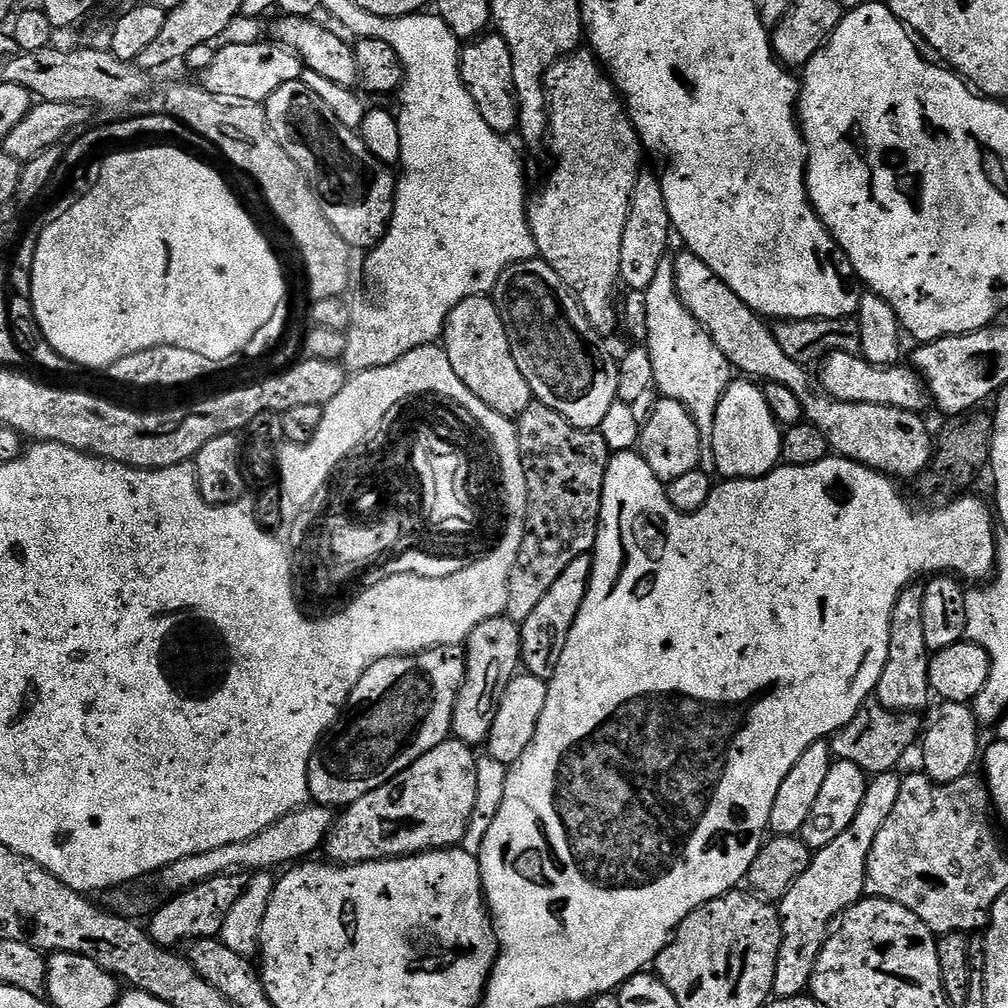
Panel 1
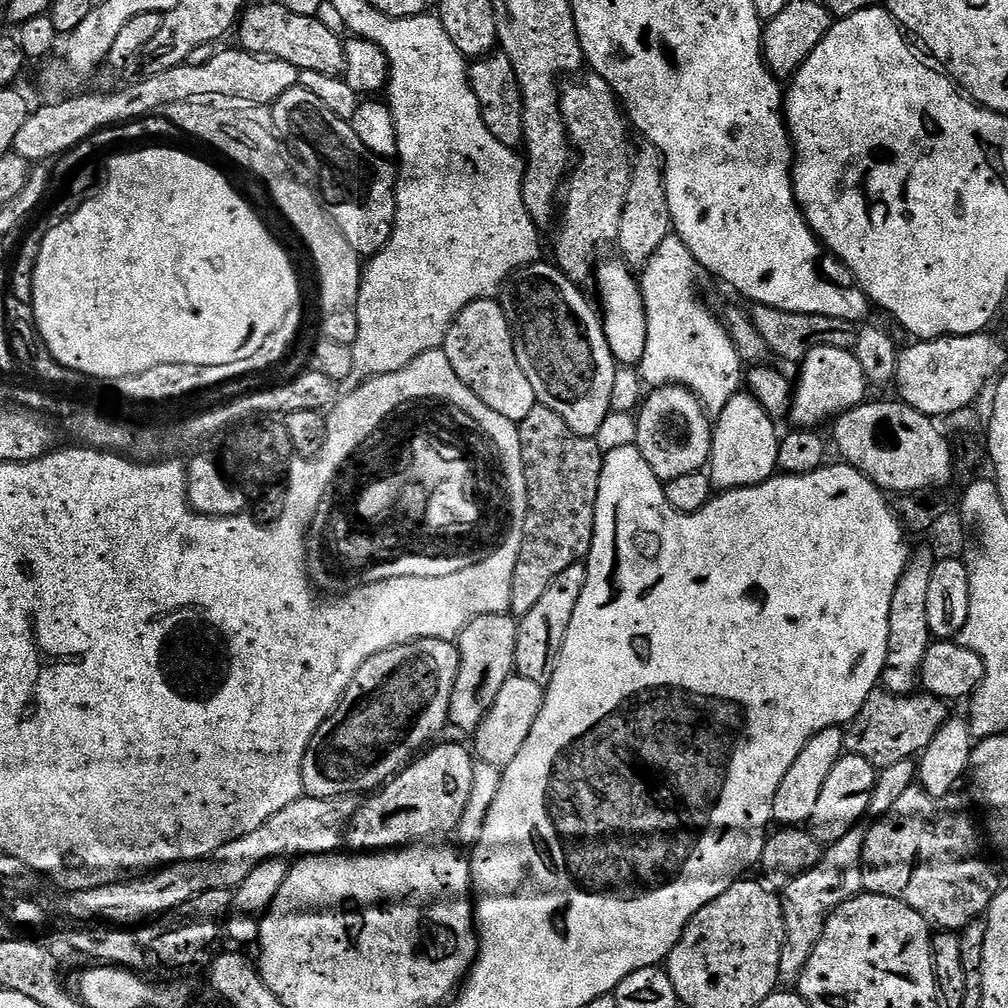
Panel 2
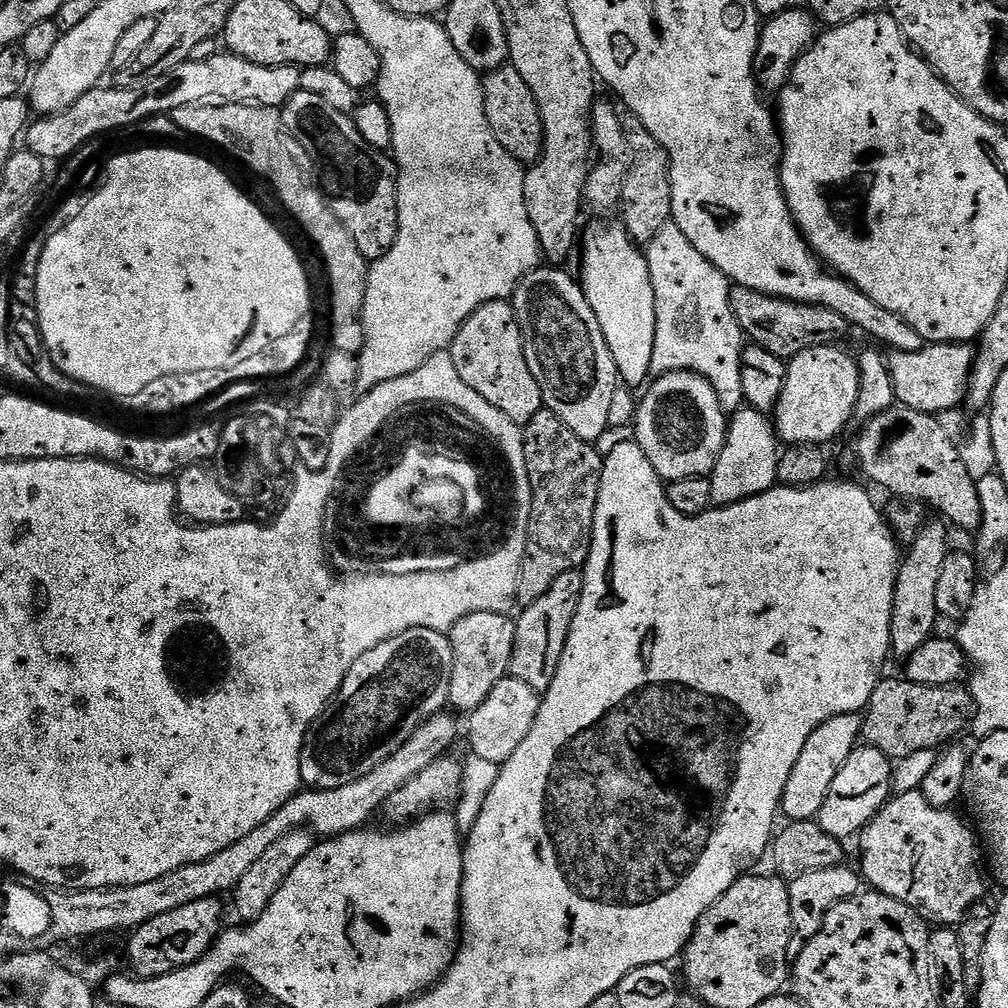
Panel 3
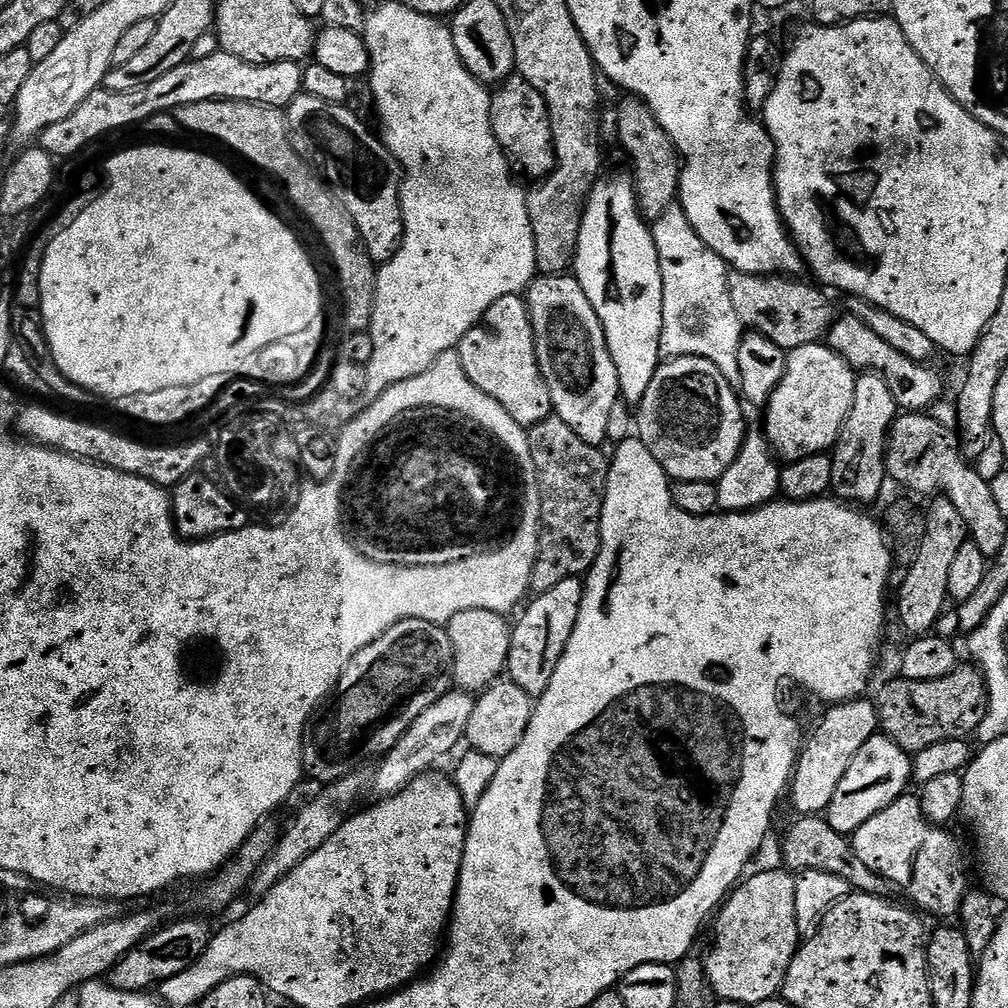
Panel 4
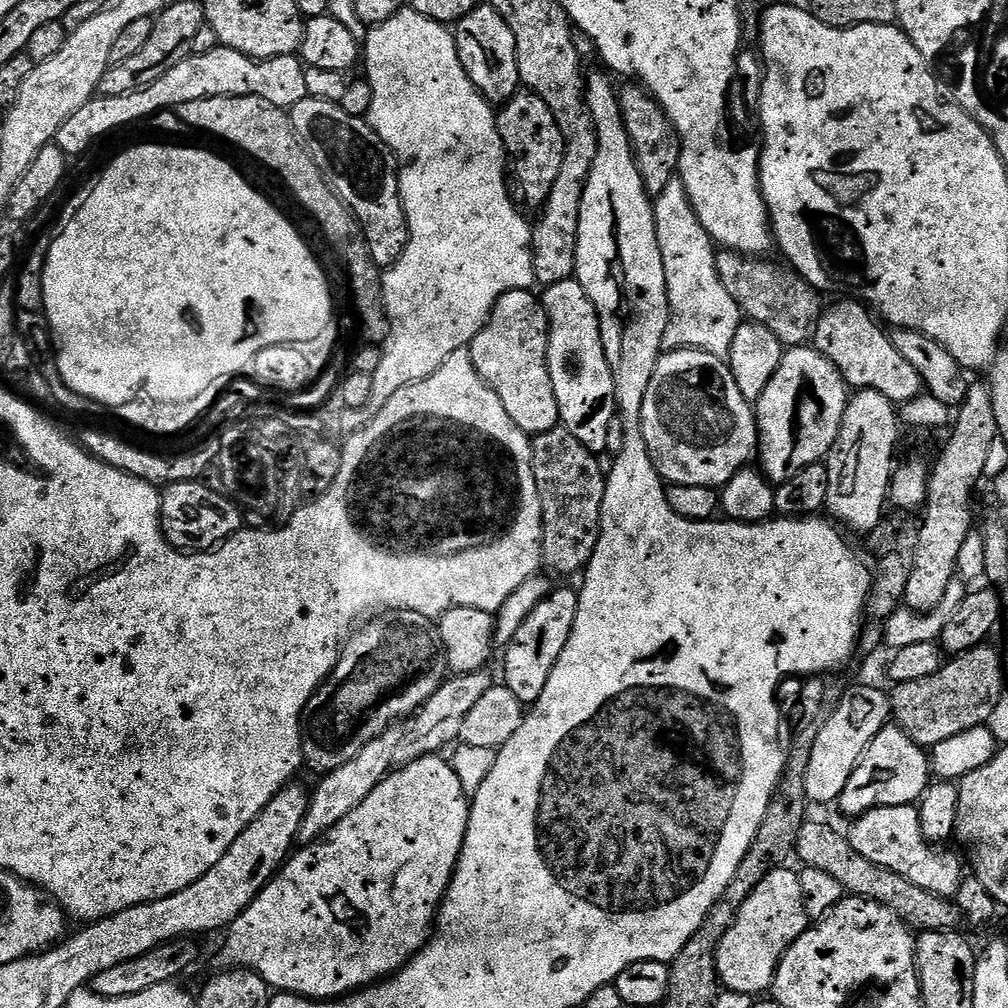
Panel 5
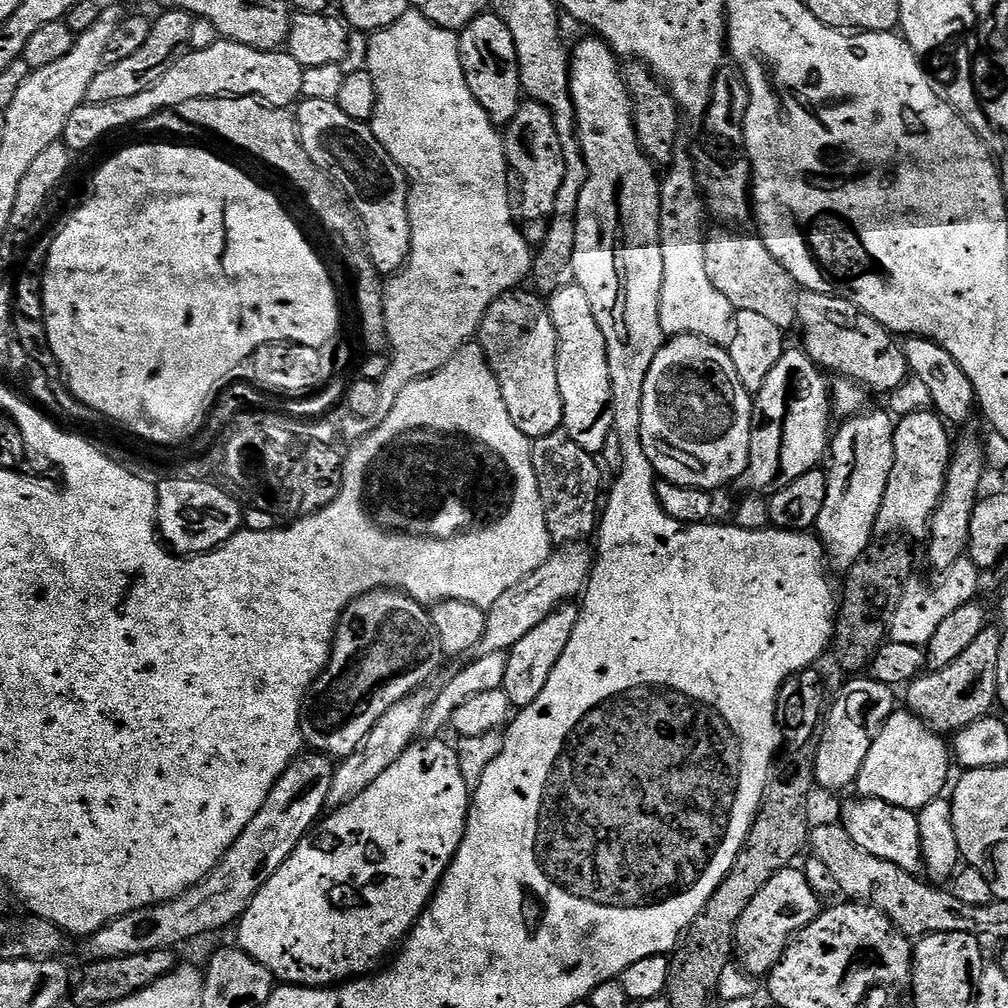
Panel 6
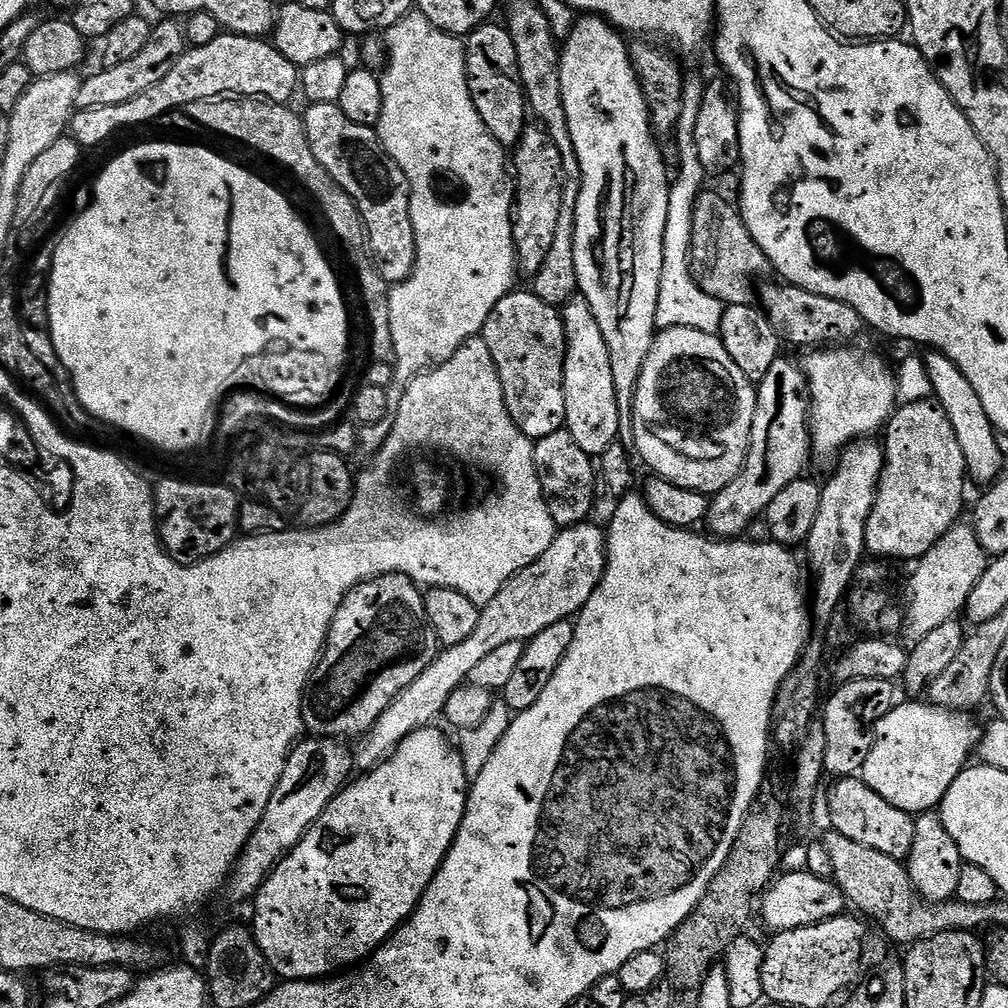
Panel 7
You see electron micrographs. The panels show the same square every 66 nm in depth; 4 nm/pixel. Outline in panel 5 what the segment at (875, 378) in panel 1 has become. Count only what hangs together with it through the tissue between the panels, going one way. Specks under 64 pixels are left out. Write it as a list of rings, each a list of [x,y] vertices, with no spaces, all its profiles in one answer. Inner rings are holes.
[[[792,346],[785,351],[782,362],[770,378],[766,390],[762,390],[760,399],[755,401],[756,430],[758,433],[759,467],[773,485],[785,484],[798,470],[807,464],[819,464],[825,459],[842,425],[844,411],[849,402],[850,389],[840,377],[840,371],[812,346]]]

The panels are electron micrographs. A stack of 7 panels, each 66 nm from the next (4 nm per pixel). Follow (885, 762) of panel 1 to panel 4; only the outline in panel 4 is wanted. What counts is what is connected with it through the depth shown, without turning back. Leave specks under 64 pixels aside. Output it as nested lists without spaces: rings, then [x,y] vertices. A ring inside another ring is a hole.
[[[957,666],[946,678],[934,678],[934,682],[914,682],[895,678],[880,688],[880,697],[875,697],[876,712],[880,716],[879,731],[889,736],[904,752],[915,754],[947,740],[963,741],[979,729],[988,709],[988,692],[984,688],[984,675],[975,666]]]

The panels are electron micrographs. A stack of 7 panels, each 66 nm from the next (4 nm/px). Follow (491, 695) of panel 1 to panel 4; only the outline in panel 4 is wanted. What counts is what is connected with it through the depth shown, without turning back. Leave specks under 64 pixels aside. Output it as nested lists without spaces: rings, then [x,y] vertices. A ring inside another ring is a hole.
[[[462,610],[448,620],[446,627],[452,647],[452,678],[457,689],[469,694],[479,694],[505,675],[508,658],[512,655],[514,628],[504,620],[507,619],[494,610]]]

